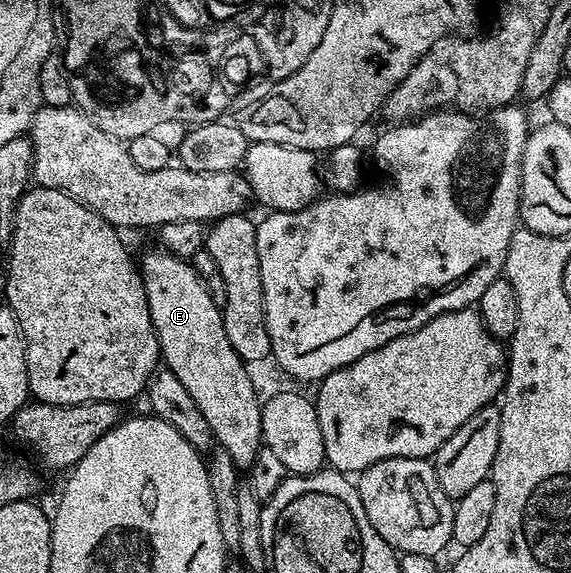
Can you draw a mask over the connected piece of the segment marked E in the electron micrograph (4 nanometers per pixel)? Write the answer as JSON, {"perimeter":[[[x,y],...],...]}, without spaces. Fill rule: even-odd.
{"perimeter":[[[157,251],[148,253],[143,260],[140,260],[140,271],[148,298],[152,326],[158,336],[161,359],[165,367],[170,368],[172,374],[176,374],[176,378],[180,378],[184,390],[192,394],[192,402],[200,406],[200,414],[204,414],[217,447],[228,450],[228,454],[232,454],[232,462],[237,464],[239,469],[249,469],[254,463],[259,448],[263,447],[261,430],[263,405],[253,390],[252,383],[249,382],[244,361],[236,354],[236,350],[232,350],[232,342],[228,342],[228,334],[224,334],[222,309],[216,302],[212,302],[196,270],[187,261],[168,251]]]}

